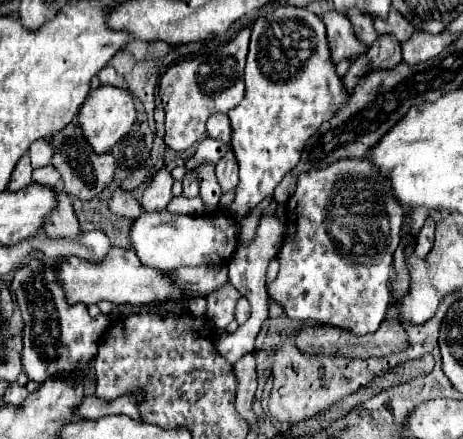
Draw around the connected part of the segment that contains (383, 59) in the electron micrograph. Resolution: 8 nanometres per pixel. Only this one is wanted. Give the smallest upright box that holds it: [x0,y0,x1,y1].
[342,36,402,90]

